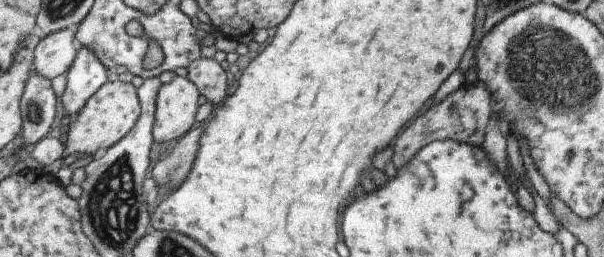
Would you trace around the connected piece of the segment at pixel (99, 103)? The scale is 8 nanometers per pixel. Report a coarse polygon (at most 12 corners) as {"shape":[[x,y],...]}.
{"shape":[[106,81],[64,123],[65,152],[109,148],[139,117],[136,88]]}

